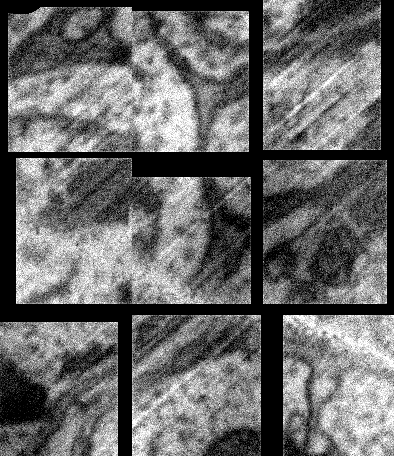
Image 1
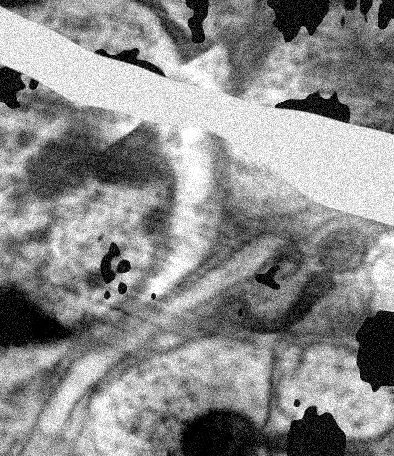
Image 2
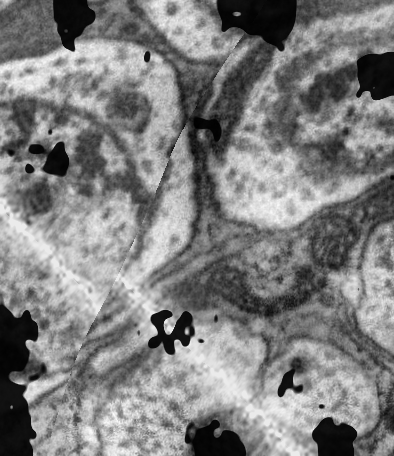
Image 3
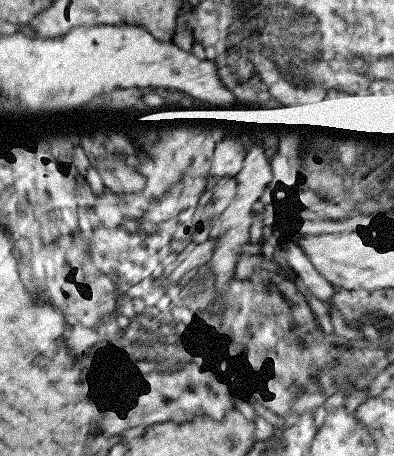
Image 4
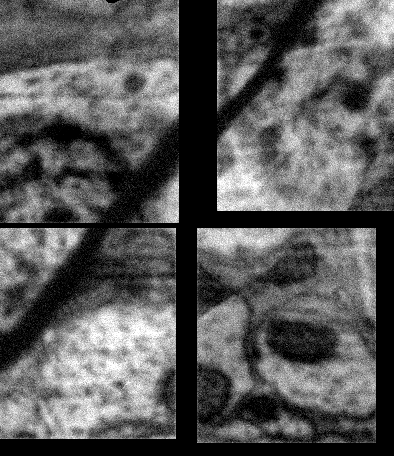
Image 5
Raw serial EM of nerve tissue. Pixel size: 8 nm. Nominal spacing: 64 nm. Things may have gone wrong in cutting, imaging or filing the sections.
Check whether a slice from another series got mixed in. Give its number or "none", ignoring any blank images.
4

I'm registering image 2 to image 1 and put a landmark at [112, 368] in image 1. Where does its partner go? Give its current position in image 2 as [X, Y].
[108, 339]

